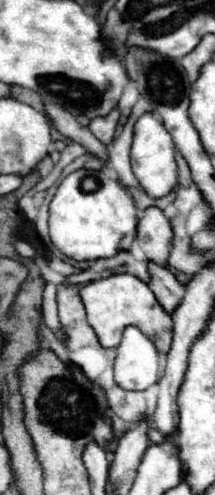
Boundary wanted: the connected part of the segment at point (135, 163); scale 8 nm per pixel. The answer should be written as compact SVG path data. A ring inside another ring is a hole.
M143 114L137 124L135 124L135 138L133 138L133 148L131 148L131 166L133 174L137 176L141 188L151 196L151 198L163 198L167 196L179 178L177 162L175 162L175 148L169 132L165 130L163 122L155 118L153 114Z

